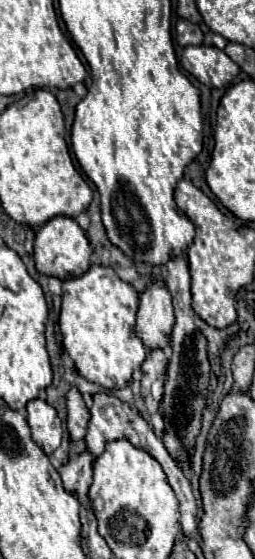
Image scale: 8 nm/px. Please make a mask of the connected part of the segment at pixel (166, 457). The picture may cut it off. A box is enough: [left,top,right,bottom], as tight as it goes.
[86,393,196,535]

